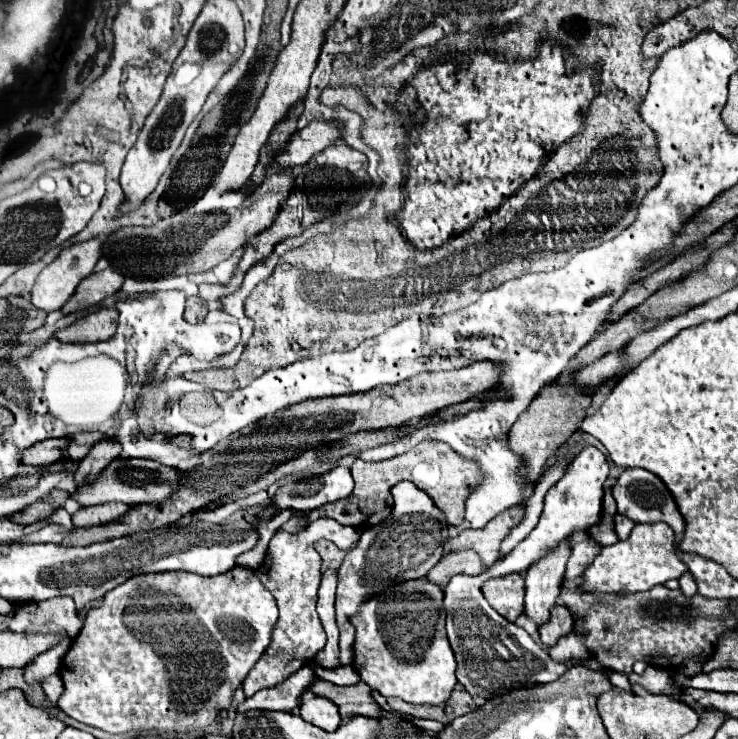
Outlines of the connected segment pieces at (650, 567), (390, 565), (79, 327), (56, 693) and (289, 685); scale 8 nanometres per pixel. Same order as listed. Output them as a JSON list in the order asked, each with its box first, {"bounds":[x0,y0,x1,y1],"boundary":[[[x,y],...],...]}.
[{"bounds":[584,524,688,594],"boundary":[[[636,524],[626,540],[620,540],[612,546],[606,546],[594,562],[584,572],[584,590],[594,590],[598,594],[614,592],[644,592],[652,586],[664,584],[672,578],[678,578],[688,568],[678,560],[674,552],[674,532],[668,524]]]},{"bounds":[336,482,448,666],"boundary":[[[400,482],[392,488],[392,496],[392,516],[382,524],[376,524],[376,528],[364,528],[358,544],[346,554],[338,570],[336,622],[340,628],[340,666],[352,664],[352,644],[356,640],[356,632],[350,624],[350,616],[356,614],[360,606],[376,596],[382,588],[390,588],[392,584],[400,584],[404,580],[424,578],[444,554],[448,524],[428,494],[416,488],[412,482]]]},{"bounds":[56,308,118,342],"boundary":[[[102,308],[90,314],[88,318],[58,332],[56,338],[62,342],[104,342],[116,334],[116,328],[118,328],[118,310]]]},{"bounds":[42,674,64,710],"boundary":[[[52,674],[52,676],[44,678],[42,690],[44,690],[44,696],[46,696],[46,704],[50,704],[54,710],[58,710],[56,700],[60,698],[60,692],[64,692],[64,682],[60,680],[60,674]]]},{"bounds":[238,662,320,712],"boundary":[[[316,662],[306,664],[304,668],[300,668],[300,672],[294,672],[288,680],[284,680],[276,688],[266,688],[256,696],[248,698],[244,704],[238,706],[238,712],[246,712],[250,708],[292,712],[294,708],[300,706],[300,696],[308,690],[308,684],[312,684],[312,680],[318,678],[316,668],[320,668]]]}]

